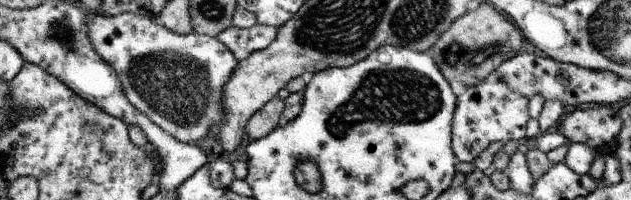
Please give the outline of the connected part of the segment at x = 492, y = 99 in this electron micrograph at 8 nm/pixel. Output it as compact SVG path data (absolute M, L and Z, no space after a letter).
M482 82L467 87L464 94L457 96L451 126L451 145L457 161L474 162L492 142L520 140L526 136L526 124L530 120L529 98L514 92L506 82Z

